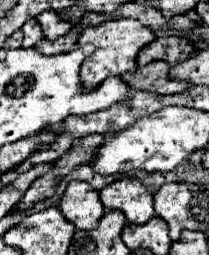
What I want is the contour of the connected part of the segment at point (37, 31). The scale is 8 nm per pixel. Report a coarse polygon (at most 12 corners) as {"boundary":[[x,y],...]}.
{"boundary":[[31,18],[21,28],[23,46],[33,48],[45,38],[37,18]]}

